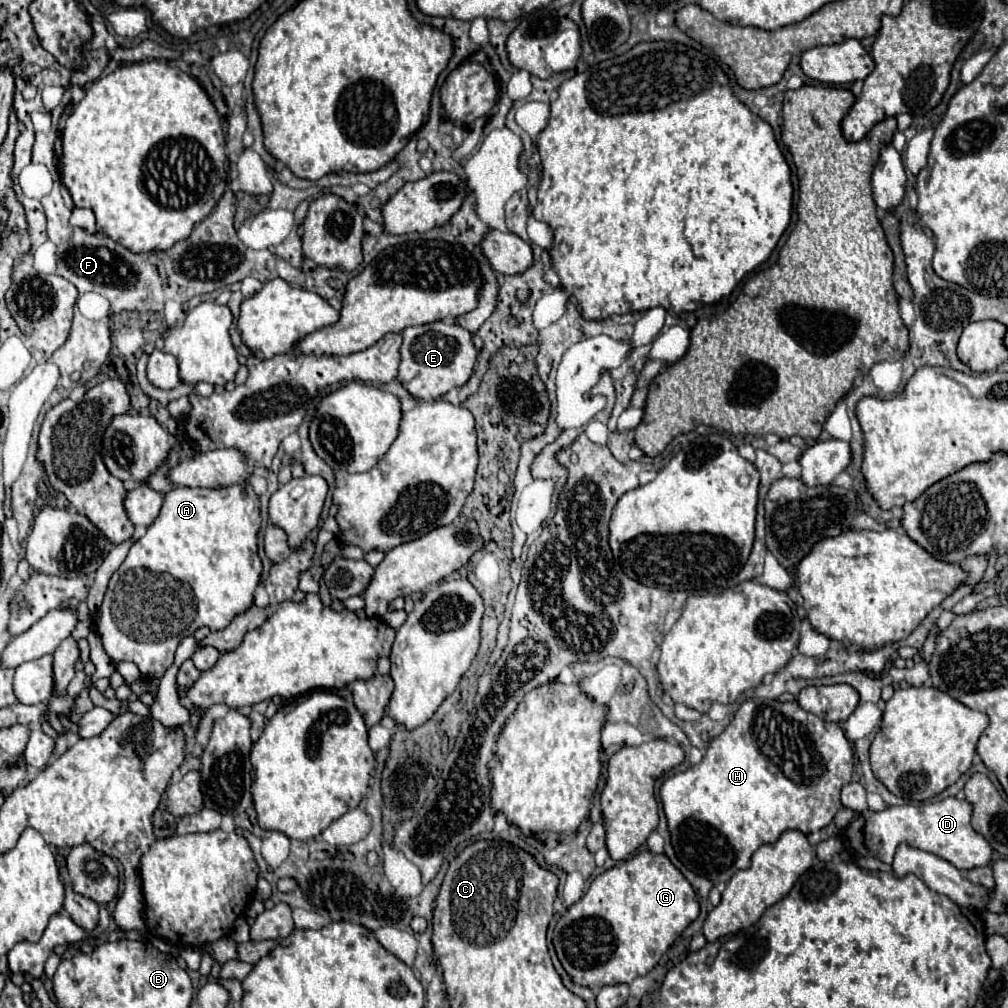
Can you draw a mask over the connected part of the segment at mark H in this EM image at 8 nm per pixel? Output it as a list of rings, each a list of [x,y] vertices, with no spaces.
[[[748,699],[748,701],[744,701],[738,707],[738,711],[734,713],[734,719],[730,721],[730,725],[718,737],[714,737],[710,741],[710,745],[706,747],[704,759],[698,765],[692,765],[688,771],[682,771],[682,773],[666,777],[664,783],[660,785],[660,799],[662,799],[662,807],[664,807],[664,813],[666,813],[666,819],[668,819],[670,839],[672,839],[672,847],[676,851],[676,857],[692,873],[710,879],[716,887],[724,887],[736,871],[750,867],[750,857],[754,855],[754,851],[760,845],[778,841],[778,837],[786,829],[798,829],[804,835],[808,835],[812,831],[818,831],[818,829],[826,827],[832,821],[832,817],[836,815],[836,811],[842,807],[842,803],[840,803],[840,789],[852,779],[852,771],[854,771],[852,745],[846,739],[846,735],[844,735],[844,731],[840,729],[838,723],[824,721],[818,715],[812,715],[812,713],[804,711],[796,701],[782,703],[778,699]]]

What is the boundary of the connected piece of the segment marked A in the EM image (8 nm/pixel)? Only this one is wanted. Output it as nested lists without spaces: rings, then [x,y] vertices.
[[[240,481],[224,489],[170,489],[164,495],[160,515],[148,527],[146,535],[130,547],[128,557],[112,575],[104,601],[96,611],[94,625],[110,659],[114,663],[132,661],[144,677],[160,679],[174,663],[174,651],[182,637],[194,635],[198,627],[218,631],[238,611],[246,611],[254,601],[254,589],[262,573],[256,545],[260,523],[260,499],[250,481]]]

